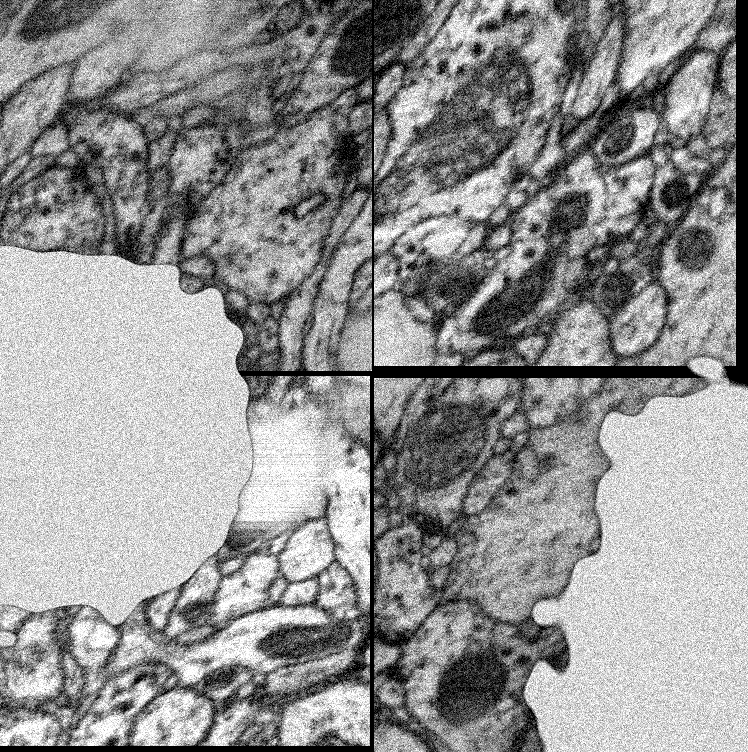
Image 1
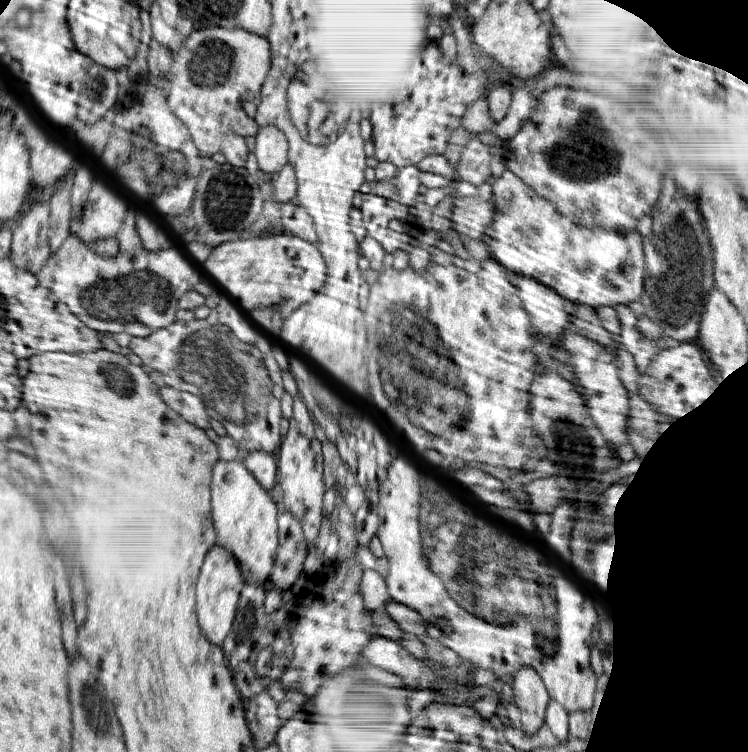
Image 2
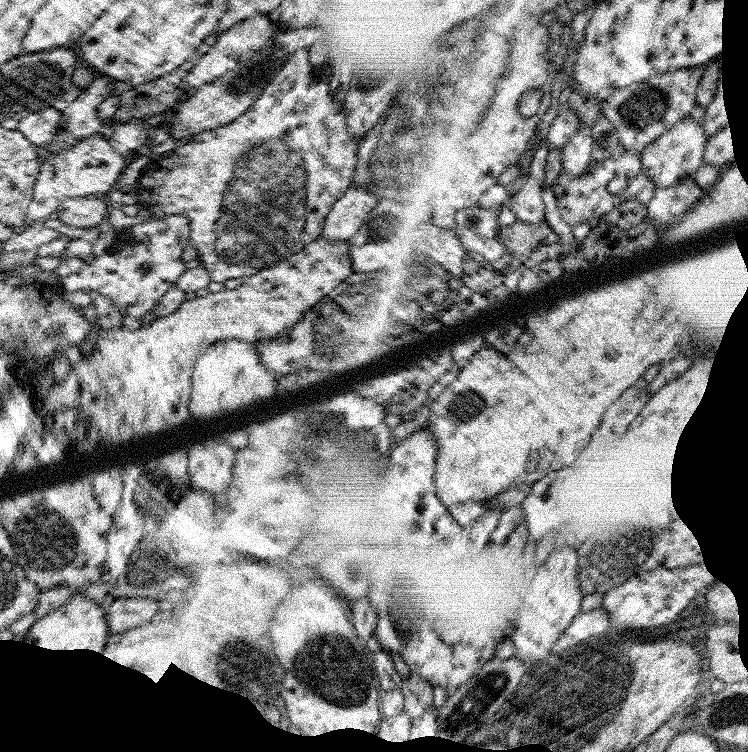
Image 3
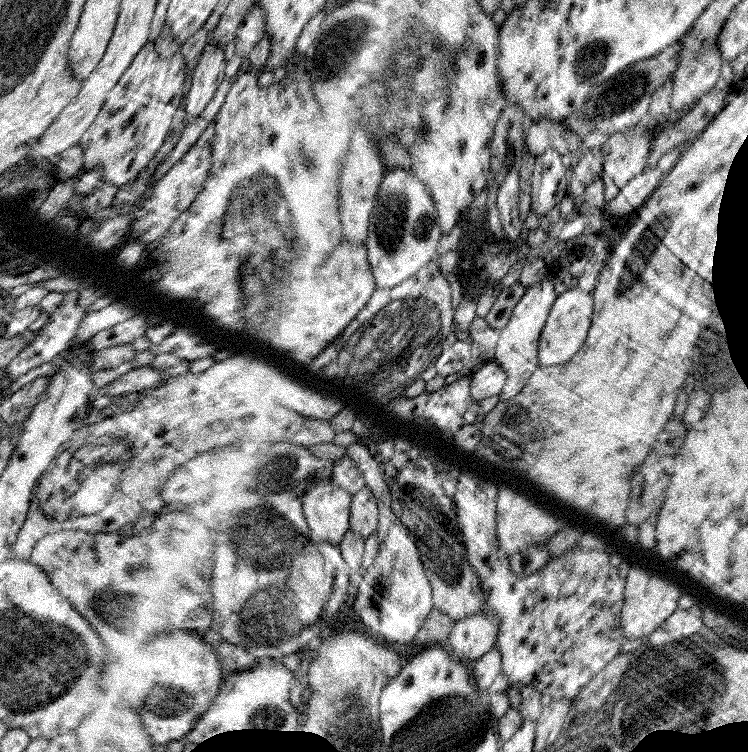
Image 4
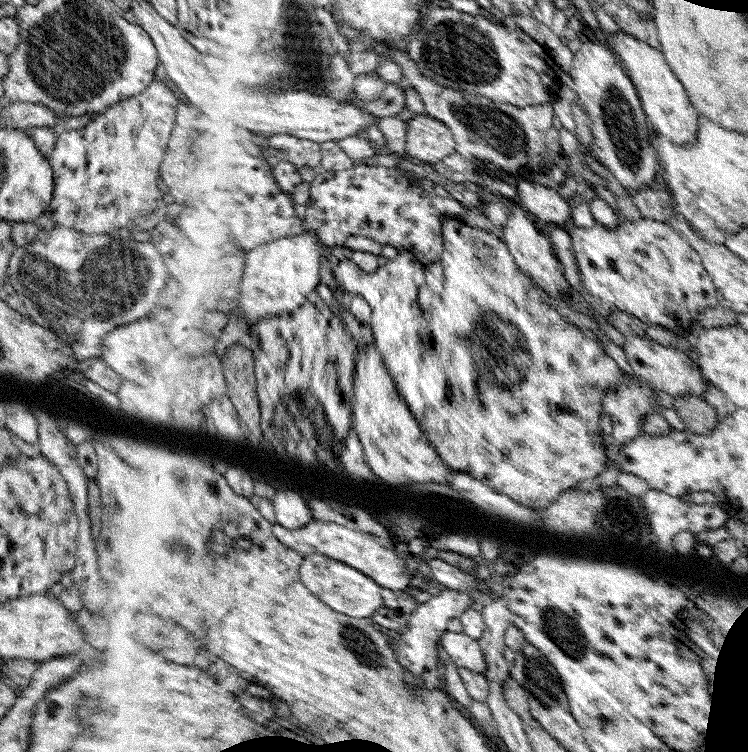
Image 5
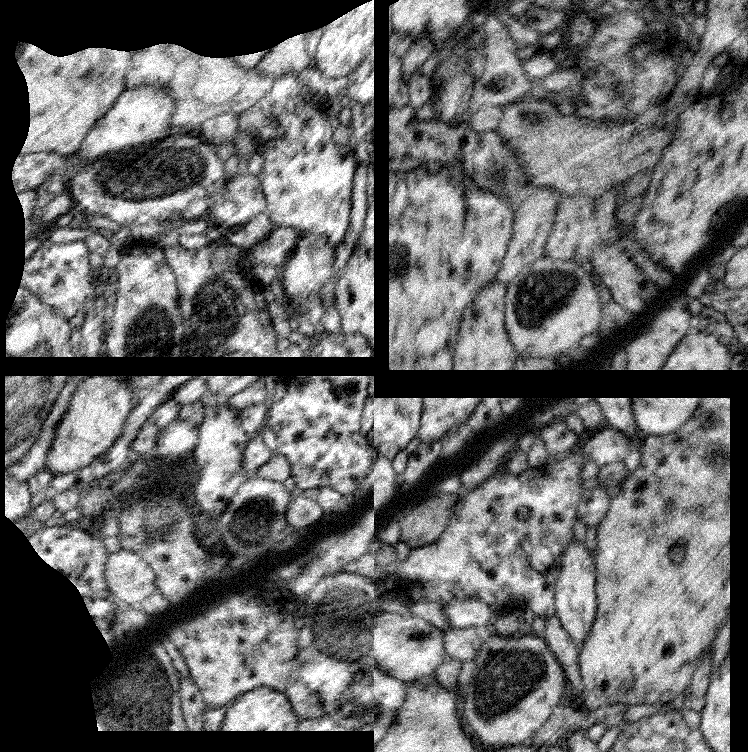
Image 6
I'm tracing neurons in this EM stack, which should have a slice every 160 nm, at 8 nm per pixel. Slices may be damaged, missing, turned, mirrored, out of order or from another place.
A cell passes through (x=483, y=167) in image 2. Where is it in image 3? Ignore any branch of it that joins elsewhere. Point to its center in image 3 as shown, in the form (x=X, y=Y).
(x=40, y=234)

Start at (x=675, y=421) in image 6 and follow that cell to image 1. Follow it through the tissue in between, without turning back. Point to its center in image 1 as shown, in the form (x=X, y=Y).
(x=639, y=324)

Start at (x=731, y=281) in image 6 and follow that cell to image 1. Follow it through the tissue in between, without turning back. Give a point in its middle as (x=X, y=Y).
(x=687, y=95)

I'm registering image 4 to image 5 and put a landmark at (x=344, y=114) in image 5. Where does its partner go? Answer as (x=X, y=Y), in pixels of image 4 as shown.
(x=74, y=327)

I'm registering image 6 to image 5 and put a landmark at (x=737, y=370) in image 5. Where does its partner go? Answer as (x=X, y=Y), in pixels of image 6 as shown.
(x=355, y=30)

